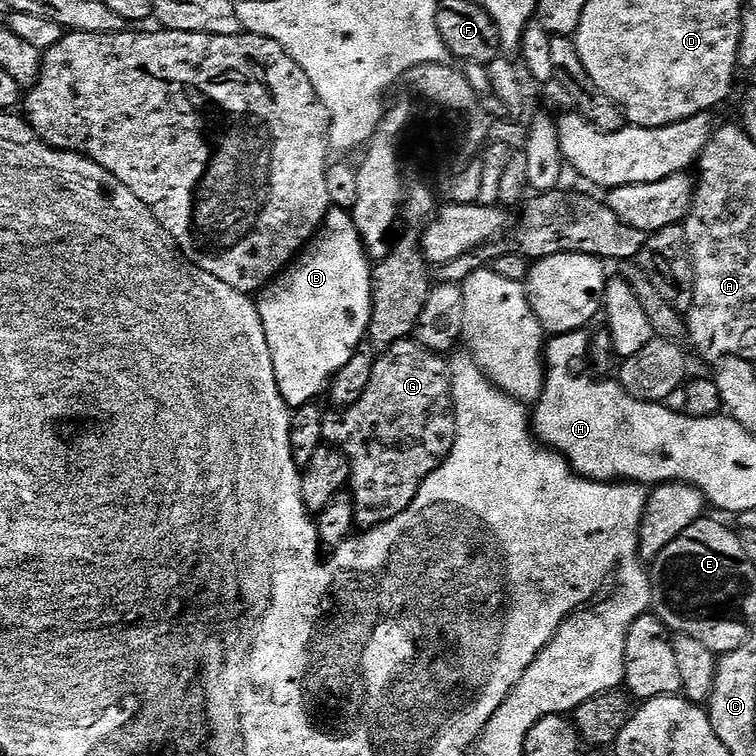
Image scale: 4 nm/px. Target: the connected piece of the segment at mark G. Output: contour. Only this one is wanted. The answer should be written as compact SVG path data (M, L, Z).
M414 338L399 340L390 345L390 347L383 349L376 357L374 374L370 374L370 383L366 386L366 390L362 390L362 398L358 398L358 402L354 402L348 408L331 411L324 412L322 434L327 443L342 449L352 459L350 491L353 498L353 508L356 511L355 523L364 530L376 528L380 524L385 524L390 518L402 514L402 510L406 510L410 506L410 502L414 502L422 482L450 454L450 450L456 441L456 411L452 405L452 369L449 361L441 353L426 350L426 346L422 346Z

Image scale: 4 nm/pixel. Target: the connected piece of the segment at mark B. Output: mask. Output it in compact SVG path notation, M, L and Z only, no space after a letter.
M333 206L300 255L259 293L258 307L262 326L266 330L266 342L270 346L270 358L274 362L278 390L289 409L313 403L316 395L319 392L321 395L332 383L338 370L350 362L356 348L365 339L372 317L372 269L351 211Z

